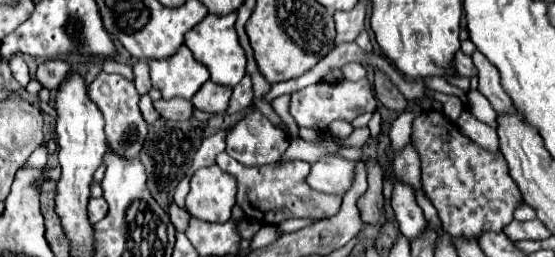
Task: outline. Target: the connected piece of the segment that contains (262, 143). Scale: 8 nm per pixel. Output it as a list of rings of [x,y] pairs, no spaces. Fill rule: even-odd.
[[[255,109],[231,129],[225,153],[247,167],[259,167],[275,163],[287,147],[289,139],[285,131],[273,127],[271,121]]]

